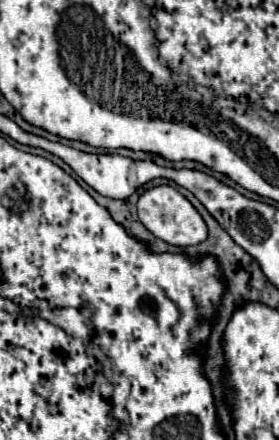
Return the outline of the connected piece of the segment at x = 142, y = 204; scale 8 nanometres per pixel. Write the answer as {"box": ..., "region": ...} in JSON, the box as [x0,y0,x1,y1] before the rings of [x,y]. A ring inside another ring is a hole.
{"box":[137,186,207,246],"region":[[[157,186],[143,192],[143,196],[137,202],[137,212],[139,212],[139,220],[147,226],[147,230],[151,230],[157,238],[165,240],[167,244],[193,246],[207,238],[207,224],[203,222],[199,212],[183,194],[179,194],[171,186]]]}

